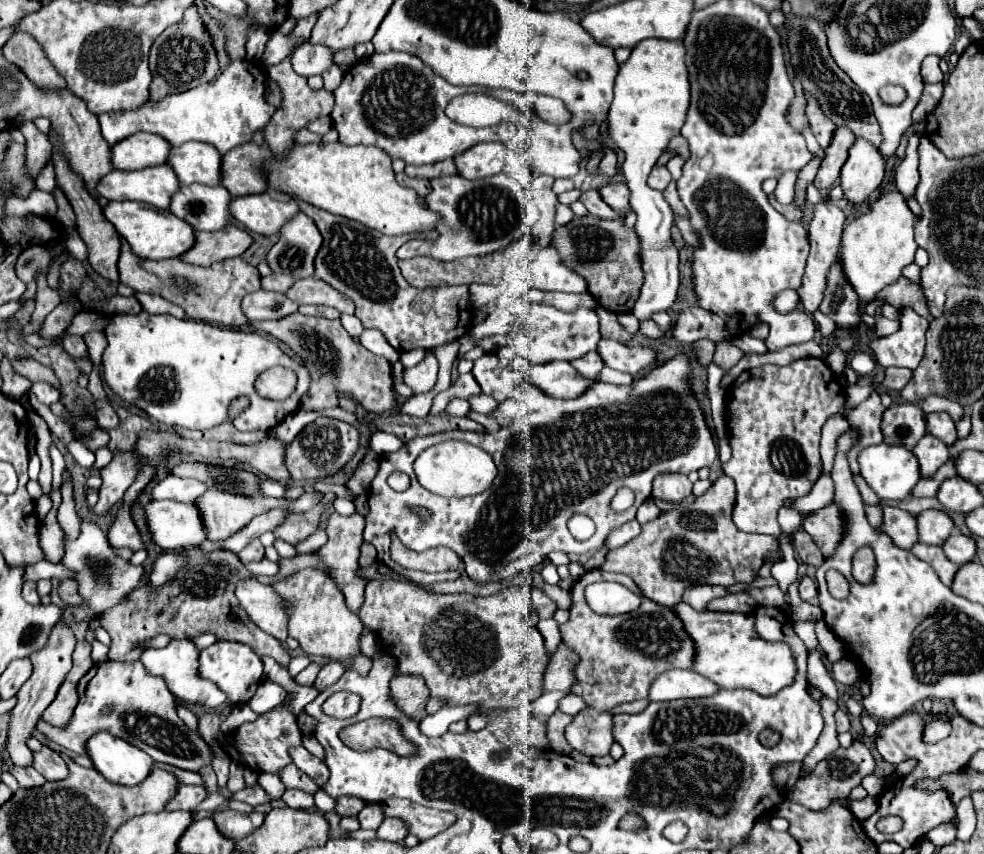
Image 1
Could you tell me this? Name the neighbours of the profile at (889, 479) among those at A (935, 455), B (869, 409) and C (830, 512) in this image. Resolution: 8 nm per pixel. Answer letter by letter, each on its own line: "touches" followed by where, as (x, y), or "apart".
A: touches (918, 463)
B: touches (861, 451)
C: apart

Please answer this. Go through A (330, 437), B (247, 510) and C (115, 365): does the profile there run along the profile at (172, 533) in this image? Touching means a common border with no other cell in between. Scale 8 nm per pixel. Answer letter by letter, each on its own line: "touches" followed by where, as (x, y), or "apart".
A: apart
B: touches (201, 519)
C: apart

